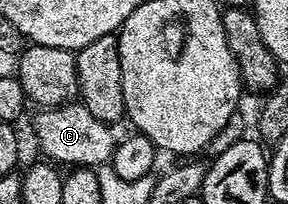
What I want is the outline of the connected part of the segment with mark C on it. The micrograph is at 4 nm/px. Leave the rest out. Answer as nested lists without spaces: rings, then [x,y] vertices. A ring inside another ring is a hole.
[[[81,103],[61,105],[54,109],[40,108],[35,117],[35,137],[39,140],[39,149],[44,158],[52,162],[64,161],[67,167],[98,167],[110,162],[111,153],[115,150],[117,137],[111,134],[112,126],[108,122],[97,119],[97,115],[89,115],[89,111]]]

